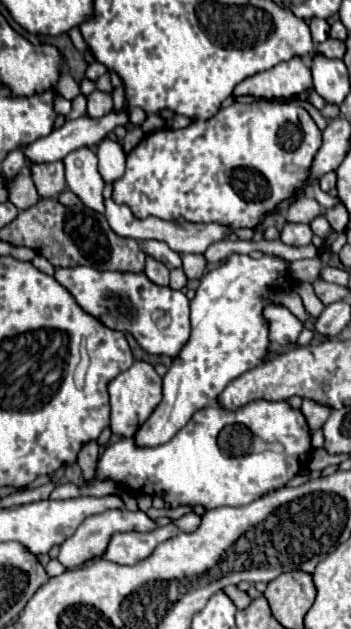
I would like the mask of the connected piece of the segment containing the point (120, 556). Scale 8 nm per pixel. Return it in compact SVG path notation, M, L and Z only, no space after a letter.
M174 523L166 527L158 527L150 533L114 533L106 551L100 557L94 559L106 559L118 565L134 565L142 559L146 559L158 543L174 537L178 533L178 527Z

